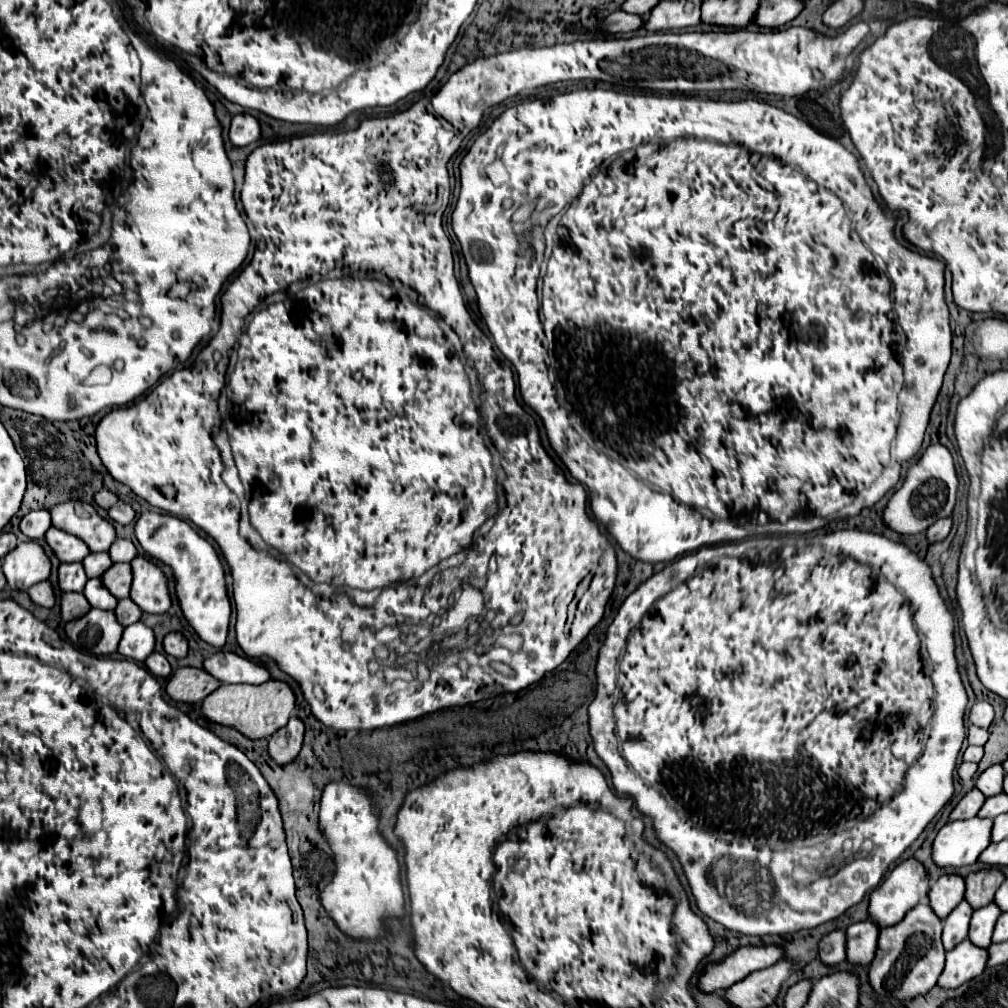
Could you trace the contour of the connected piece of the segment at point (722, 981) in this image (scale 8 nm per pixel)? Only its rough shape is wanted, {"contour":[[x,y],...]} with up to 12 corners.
{"contour":[[744,946],[700,976],[704,992],[726,990],[784,956],[778,946]]}

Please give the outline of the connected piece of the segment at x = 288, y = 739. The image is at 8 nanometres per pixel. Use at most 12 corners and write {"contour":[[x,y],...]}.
{"contour":[[296,716],[268,738],[270,758],[282,766],[300,754],[304,722]]}

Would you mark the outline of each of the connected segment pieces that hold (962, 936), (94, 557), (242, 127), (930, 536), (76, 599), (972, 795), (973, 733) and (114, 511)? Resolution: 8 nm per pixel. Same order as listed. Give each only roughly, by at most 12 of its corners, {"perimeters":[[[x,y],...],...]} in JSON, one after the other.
{"perimeters":[[[964,900],[944,920],[942,942],[952,950],[968,936],[972,908]],[[108,552],[82,560],[88,578],[100,578],[112,566]],[[234,116],[228,136],[234,146],[248,146],[260,136],[258,120]],[[952,518],[938,520],[926,530],[930,544],[950,534]],[[82,594],[60,596],[64,622],[84,616],[90,604]],[[978,788],[970,790],[948,820],[974,818],[984,804]],[[978,726],[968,728],[968,742],[984,746],[988,742],[988,730]],[[116,502],[108,510],[114,522],[132,524],[136,514],[128,504]]]}

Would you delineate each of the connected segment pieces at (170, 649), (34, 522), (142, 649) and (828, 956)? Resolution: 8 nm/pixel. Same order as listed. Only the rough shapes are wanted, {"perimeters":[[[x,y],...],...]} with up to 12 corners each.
{"perimeters":[[[180,632],[164,638],[164,652],[174,658],[184,658],[188,644]],[[48,510],[28,512],[20,532],[30,540],[42,538],[50,528]],[[142,622],[124,628],[118,652],[144,662],[154,632]],[[844,930],[820,940],[818,958],[826,966],[846,960]]]}

